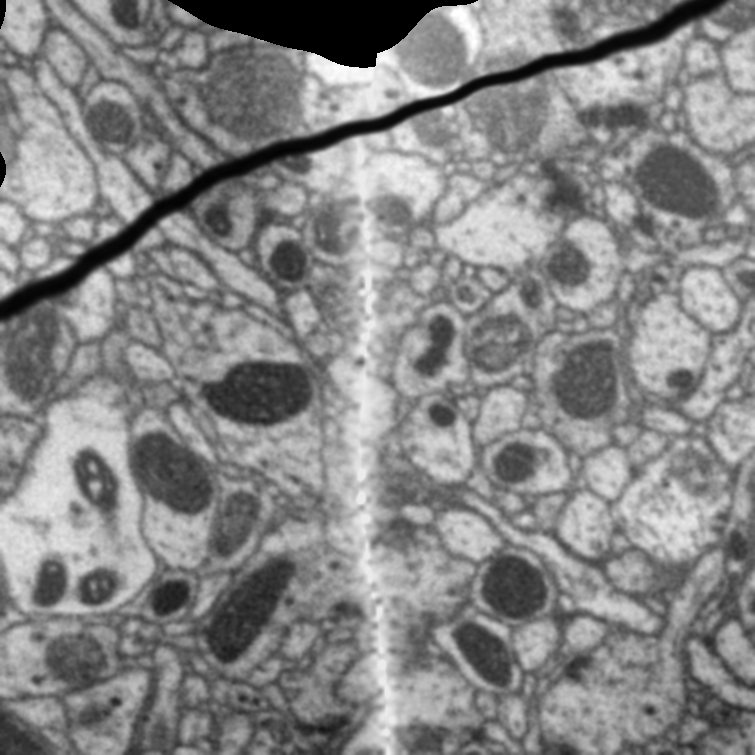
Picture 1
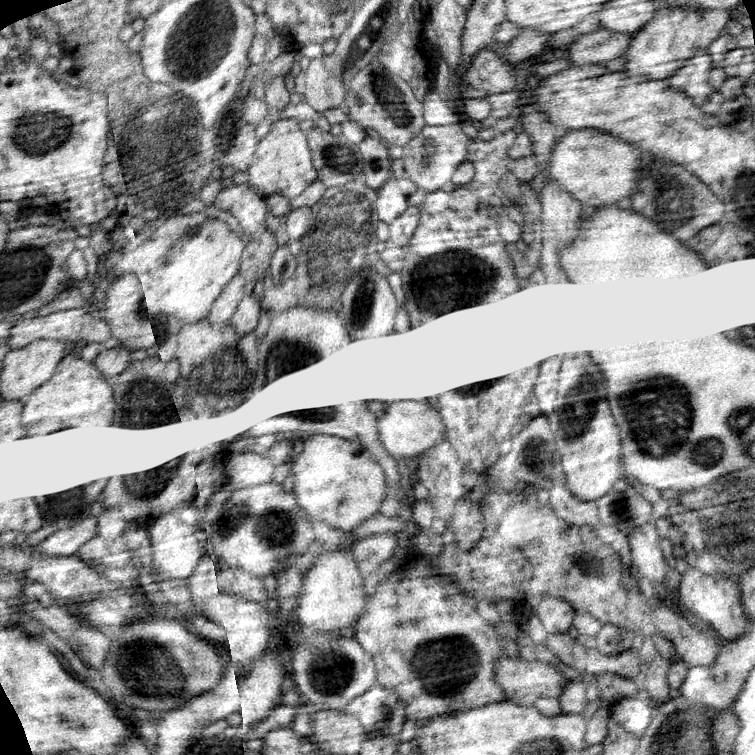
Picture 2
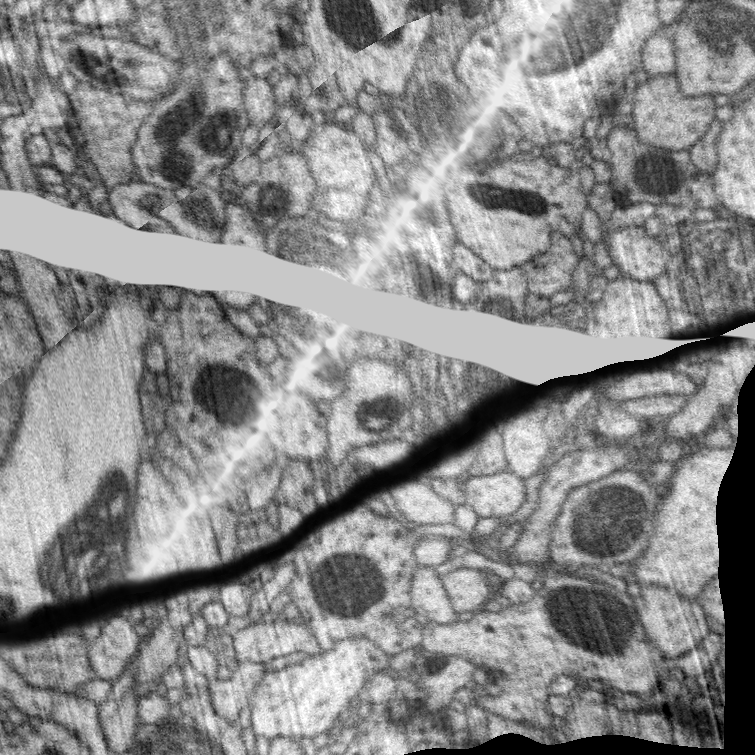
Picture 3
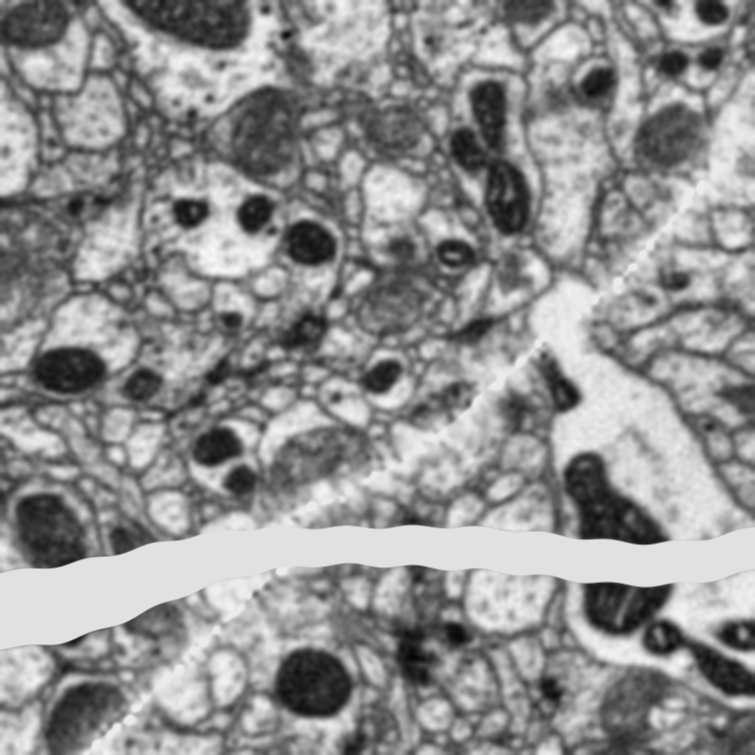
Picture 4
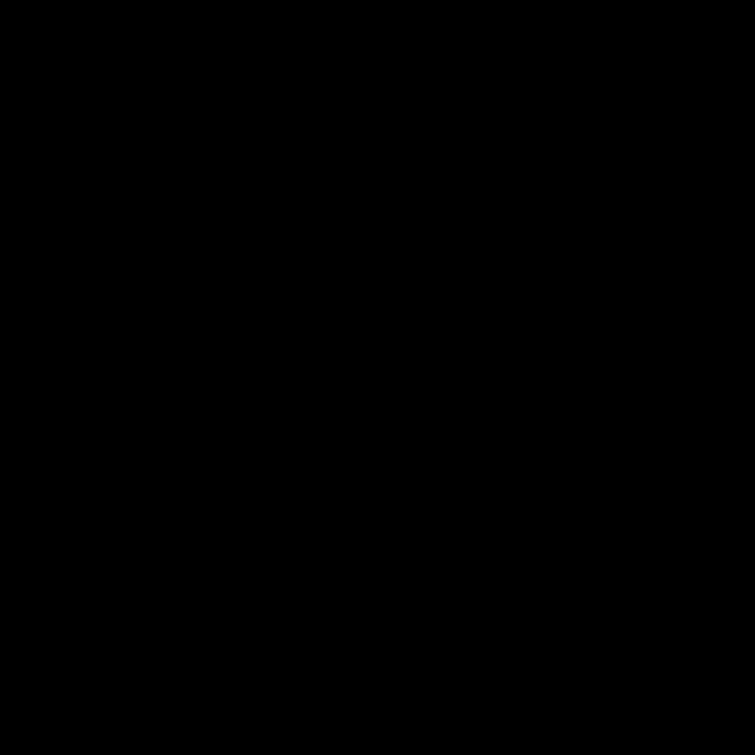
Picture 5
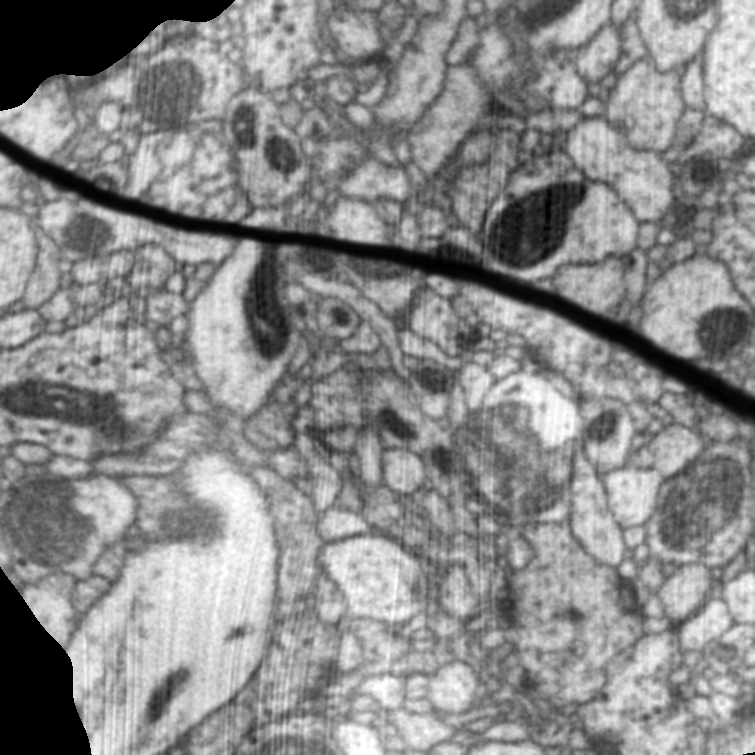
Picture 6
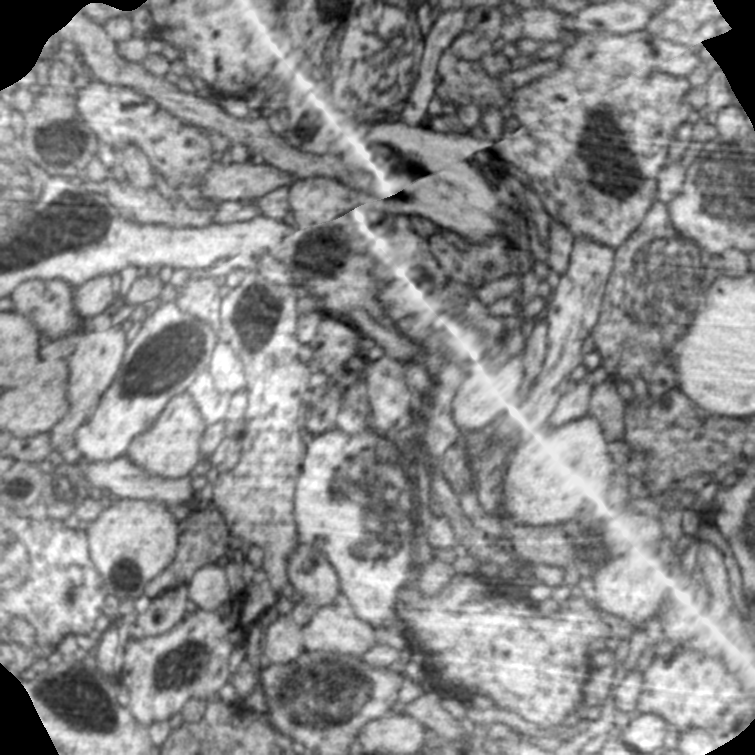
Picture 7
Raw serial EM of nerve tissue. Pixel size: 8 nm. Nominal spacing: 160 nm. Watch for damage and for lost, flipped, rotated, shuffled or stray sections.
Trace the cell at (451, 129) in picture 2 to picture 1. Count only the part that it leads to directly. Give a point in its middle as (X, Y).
(189, 268)

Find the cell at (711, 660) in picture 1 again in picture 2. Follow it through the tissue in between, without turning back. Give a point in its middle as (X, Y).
(255, 697)

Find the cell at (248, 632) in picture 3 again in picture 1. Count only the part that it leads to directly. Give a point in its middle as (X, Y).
(366, 678)

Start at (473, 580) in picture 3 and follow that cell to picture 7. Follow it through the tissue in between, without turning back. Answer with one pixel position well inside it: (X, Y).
(398, 737)

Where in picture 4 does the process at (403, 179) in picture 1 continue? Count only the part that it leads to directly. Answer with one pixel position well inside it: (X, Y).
(391, 198)

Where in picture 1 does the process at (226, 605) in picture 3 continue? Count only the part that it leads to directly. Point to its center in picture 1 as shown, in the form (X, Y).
(298, 642)

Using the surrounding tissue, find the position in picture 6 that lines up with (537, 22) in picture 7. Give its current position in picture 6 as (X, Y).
(55, 297)

